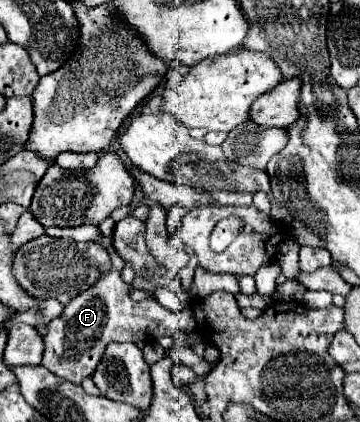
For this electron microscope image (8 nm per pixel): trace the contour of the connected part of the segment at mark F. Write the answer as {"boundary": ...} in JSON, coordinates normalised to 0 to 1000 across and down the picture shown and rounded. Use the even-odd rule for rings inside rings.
{"boundary":[[[303,642],[281,652],[281,661],[208,709],[186,718],[169,751],[136,765],[136,789],[125,794],[125,841],[114,865],[175,893],[175,903],[197,903],[203,912],[225,912],[231,898],[258,893],[292,822],[308,808],[325,813],[381,813],[381,808],[436,808],[453,794],[486,794],[492,751],[469,732],[436,718],[436,709],[369,713],[358,704],[364,675],[336,666],[325,642]]]}

